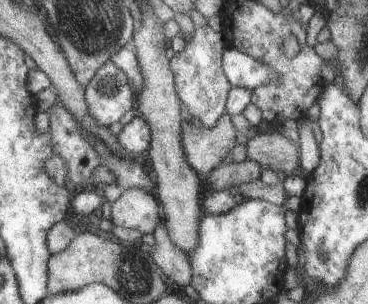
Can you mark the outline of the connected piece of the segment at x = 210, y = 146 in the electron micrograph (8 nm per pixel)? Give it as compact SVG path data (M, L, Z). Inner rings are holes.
M223 114L217 125L206 128L182 120L182 146L187 163L207 182L210 173L221 164L235 147L237 131L231 115Z

